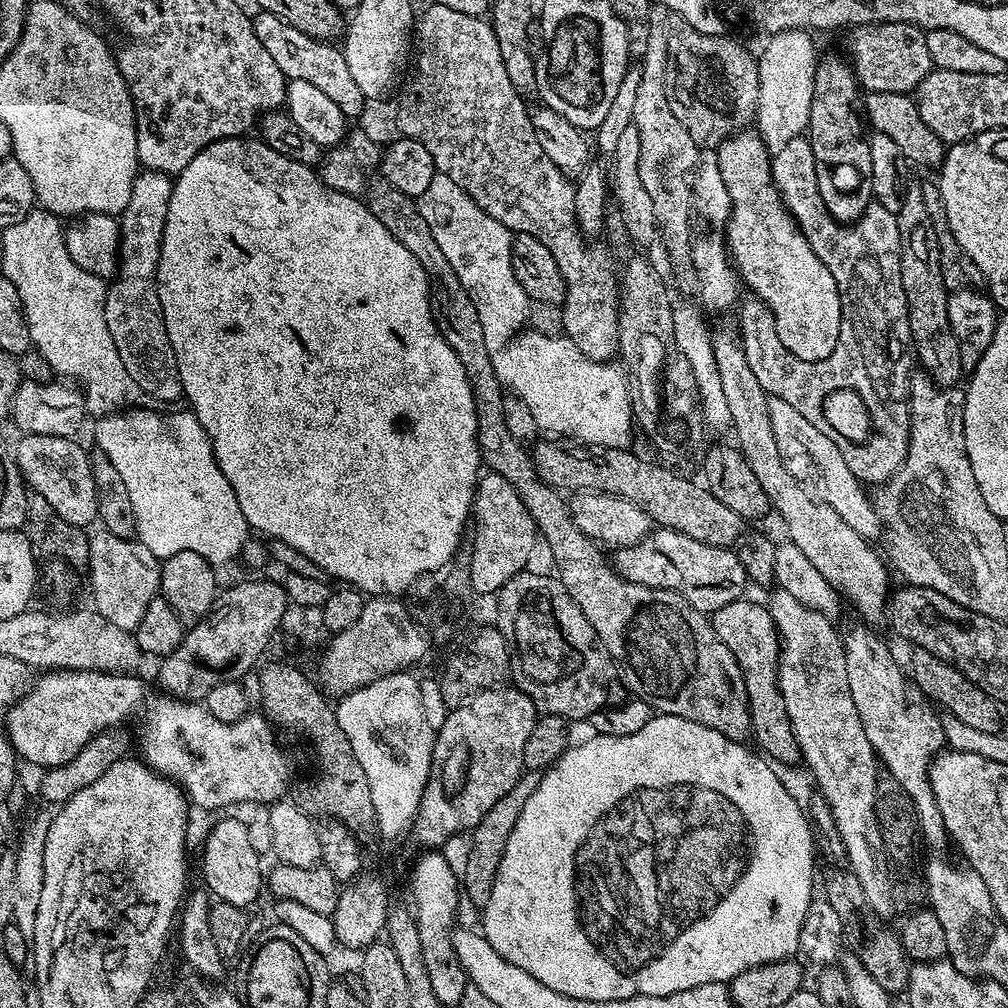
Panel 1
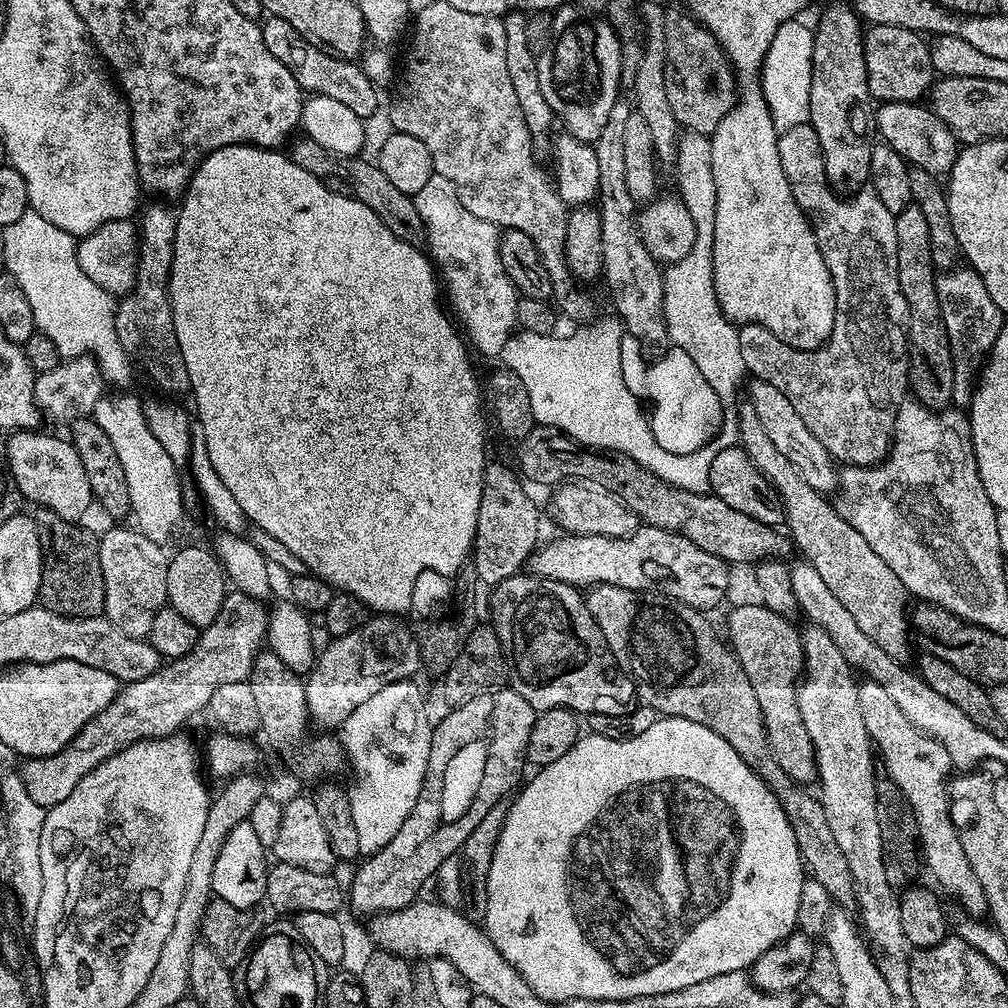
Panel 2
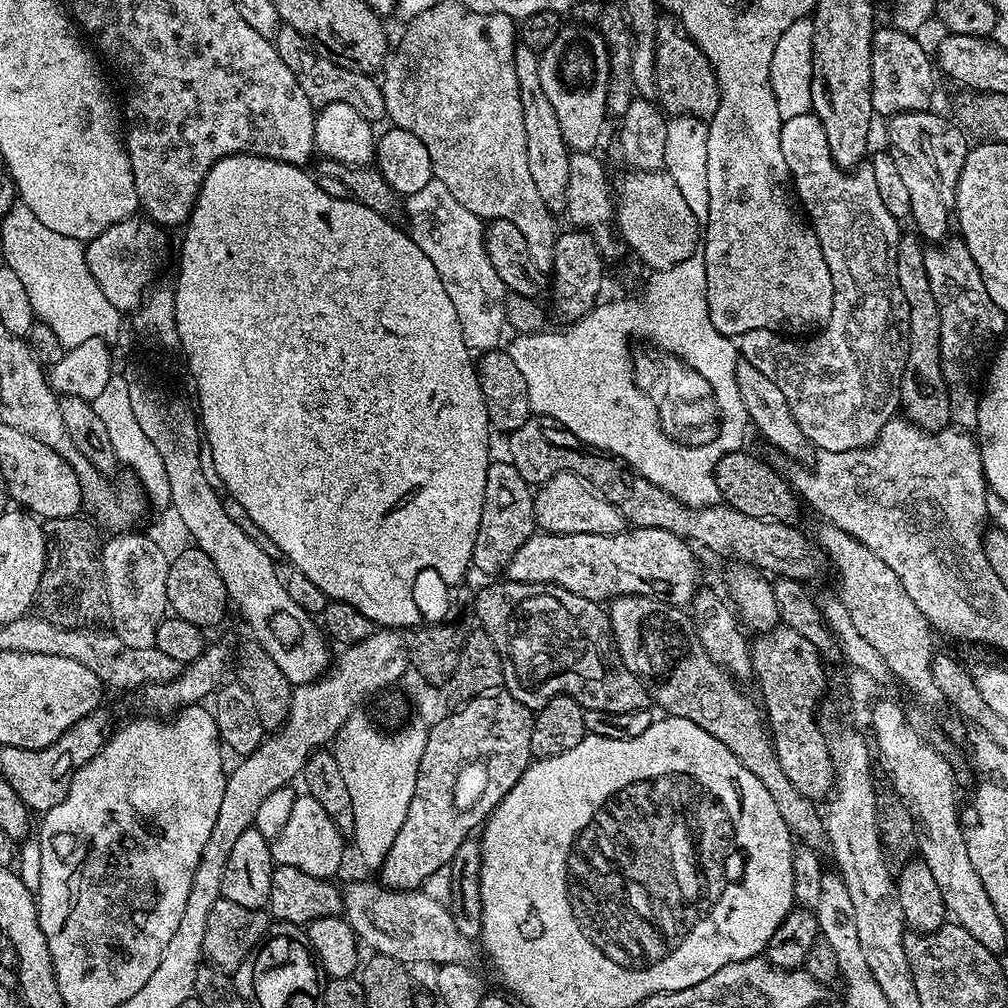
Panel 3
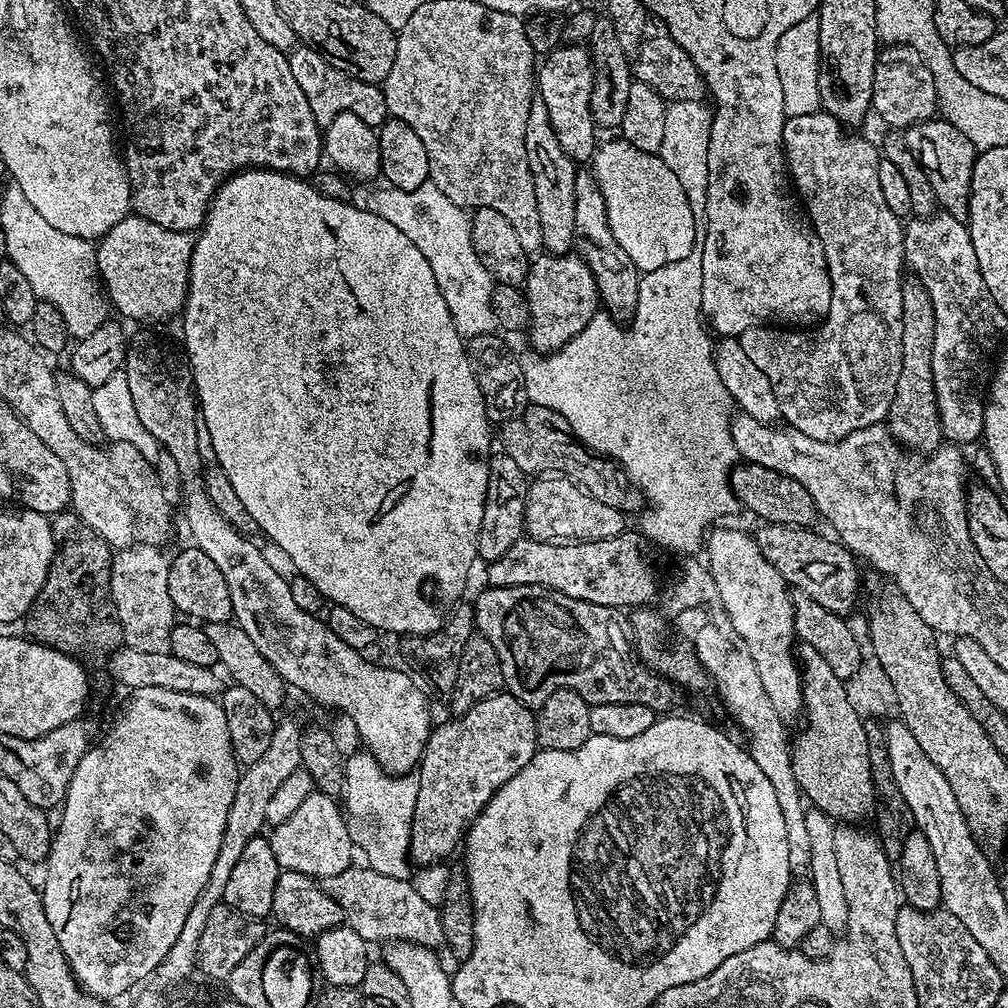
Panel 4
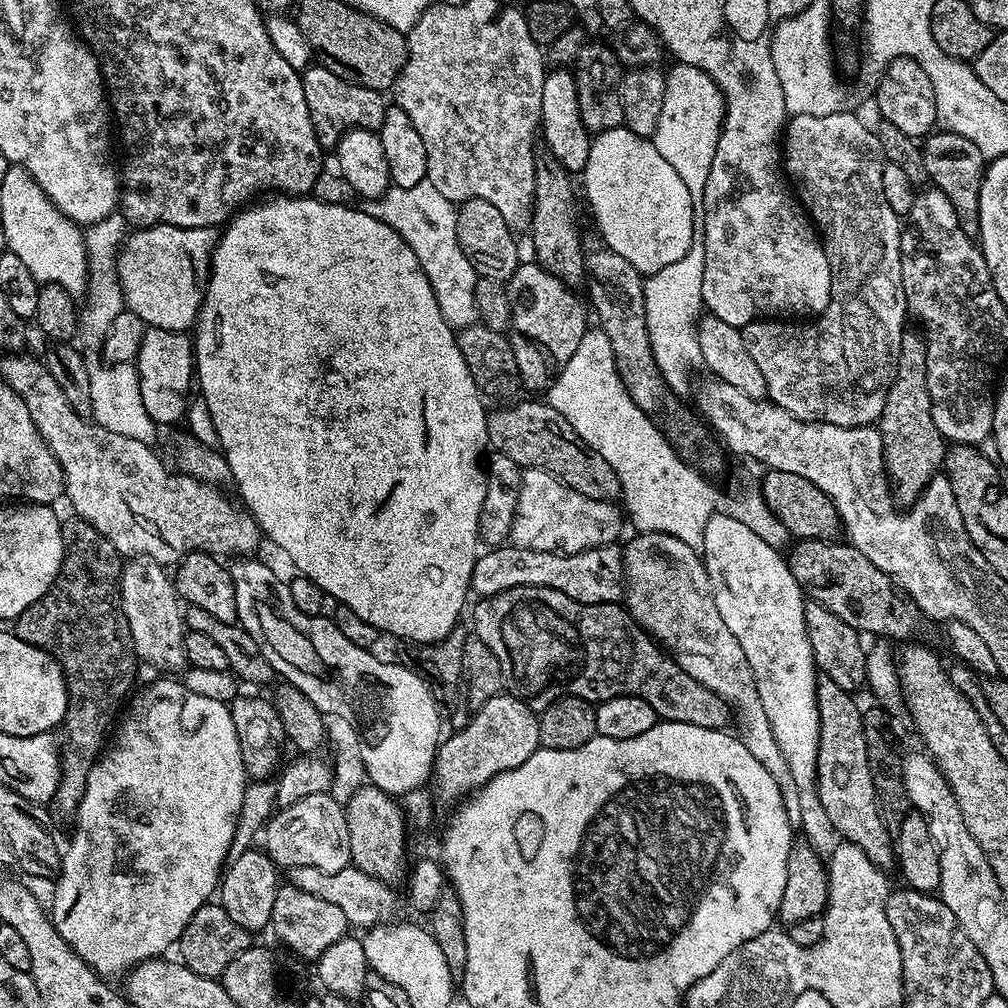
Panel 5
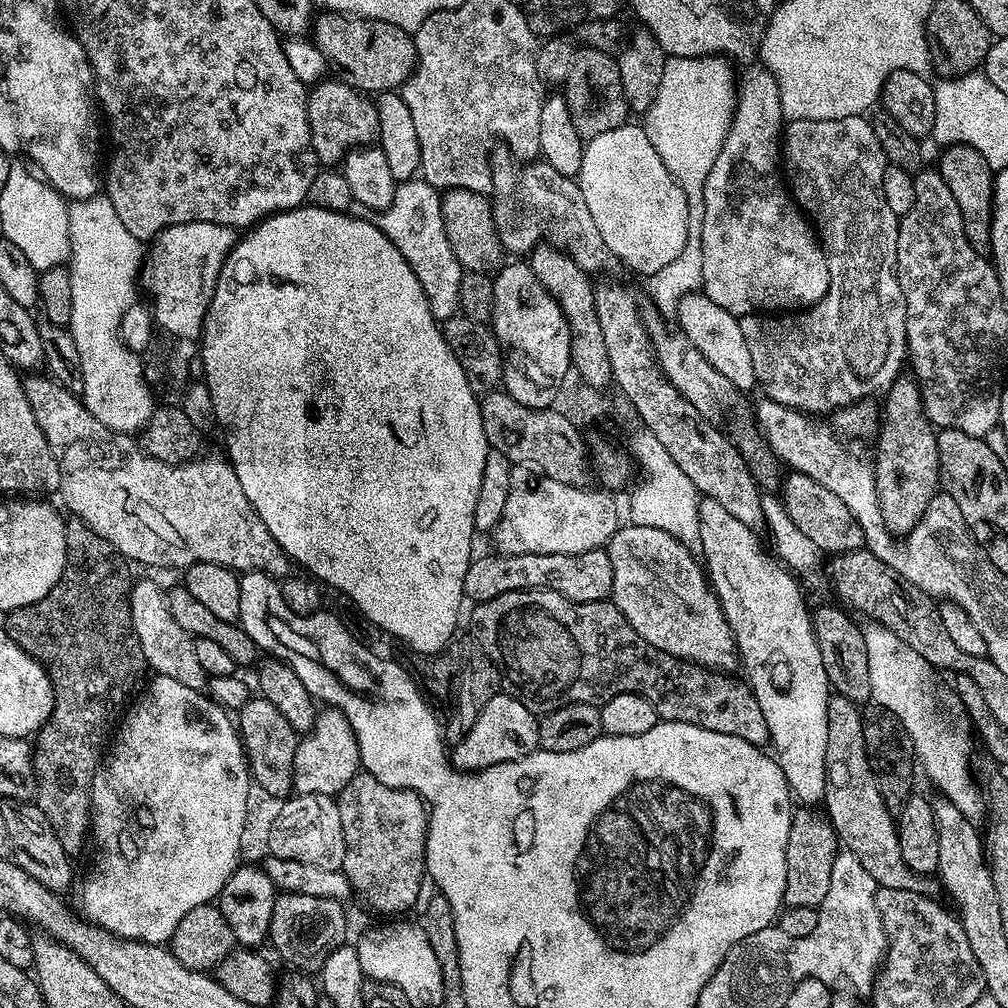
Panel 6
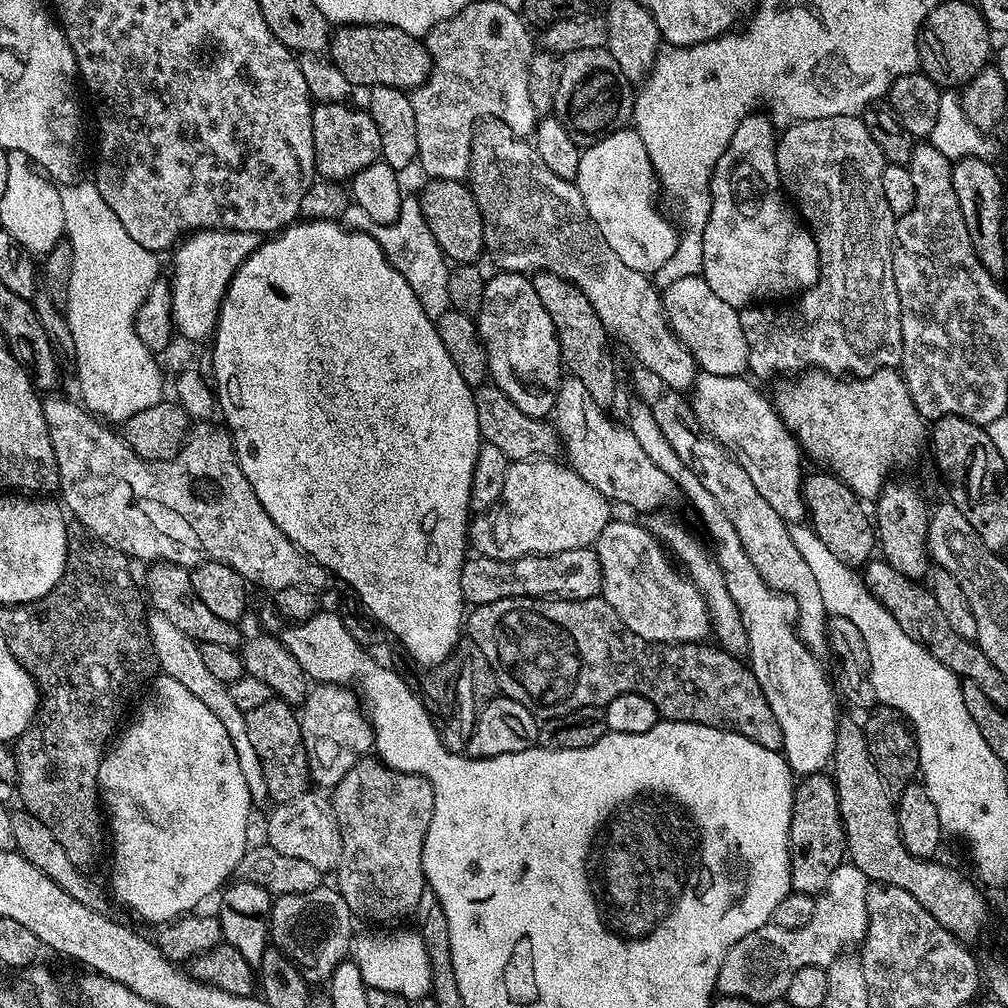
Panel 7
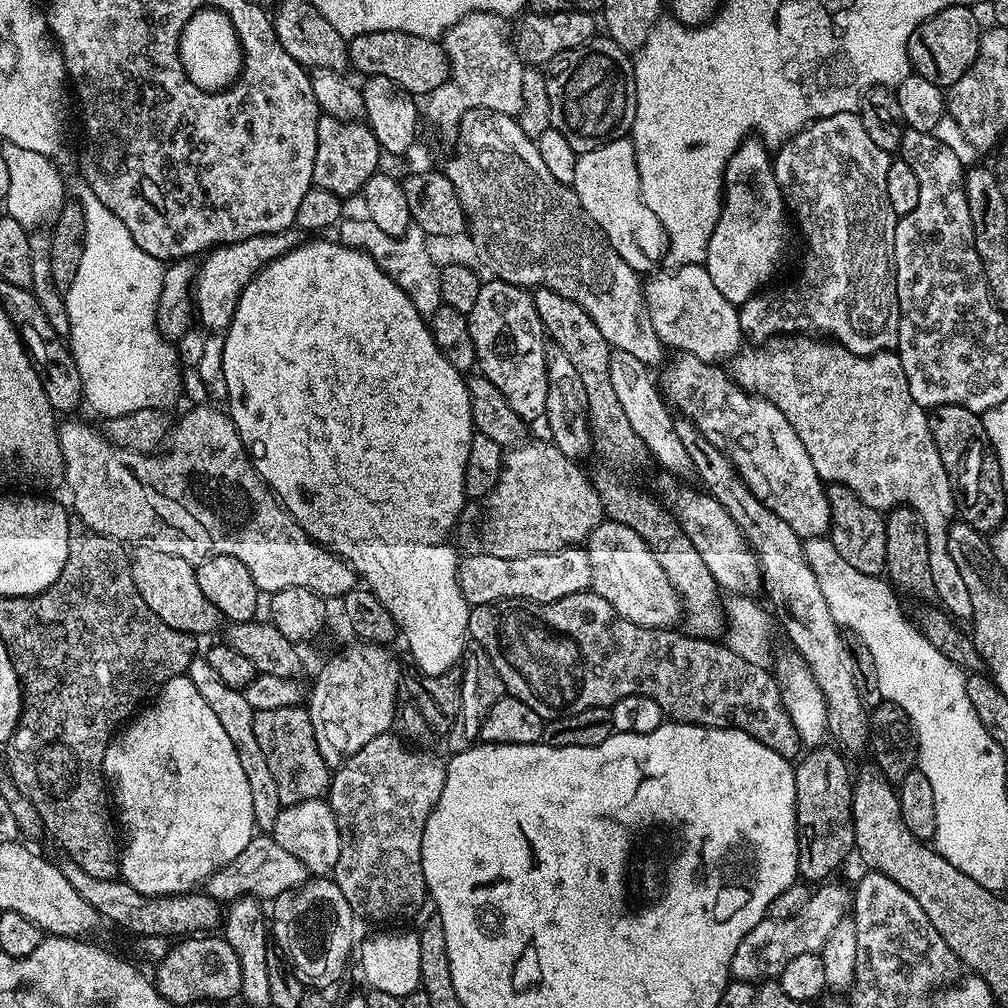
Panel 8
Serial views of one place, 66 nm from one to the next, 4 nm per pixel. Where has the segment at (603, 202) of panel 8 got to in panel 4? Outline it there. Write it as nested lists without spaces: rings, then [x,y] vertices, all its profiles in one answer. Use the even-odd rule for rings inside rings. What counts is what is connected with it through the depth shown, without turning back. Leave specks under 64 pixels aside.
[[[623,138],[615,139],[599,143],[592,159],[592,173],[598,182],[603,201],[606,202],[608,225],[615,241],[626,251],[641,273],[656,270],[688,257],[695,251],[698,242],[698,221],[691,213],[685,188],[679,182],[678,176],[666,166],[657,153],[638,150]]]

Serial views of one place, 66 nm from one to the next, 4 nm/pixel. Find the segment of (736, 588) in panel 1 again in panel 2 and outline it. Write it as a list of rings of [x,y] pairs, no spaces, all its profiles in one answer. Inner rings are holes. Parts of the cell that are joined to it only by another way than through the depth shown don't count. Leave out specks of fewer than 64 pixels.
[[[647,526],[637,527],[633,536],[622,538],[560,534],[557,540],[549,544],[541,543],[530,557],[531,575],[570,584],[577,590],[587,590],[598,584],[622,586],[635,592],[658,592],[699,610],[707,610],[723,602],[728,592],[728,571],[730,568],[725,561],[714,554],[706,554],[706,550],[694,546],[694,542],[679,536],[677,532]]]

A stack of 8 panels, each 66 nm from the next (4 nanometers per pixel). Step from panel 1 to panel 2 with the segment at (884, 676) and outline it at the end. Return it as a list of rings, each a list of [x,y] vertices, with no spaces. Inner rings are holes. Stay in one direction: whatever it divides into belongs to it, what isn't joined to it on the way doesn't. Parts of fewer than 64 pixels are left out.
[[[865,679],[857,687],[856,693],[858,706],[862,710],[862,722],[879,759],[880,756],[884,759],[884,768],[888,771],[887,779],[895,783],[905,796],[917,820],[920,851],[927,870],[929,868],[932,871],[933,878],[954,899],[961,900],[968,908],[973,908],[976,911],[973,913],[987,913],[988,903],[984,897],[982,882],[978,882],[978,874],[974,874],[970,862],[966,862],[966,850],[962,850],[958,830],[950,818],[948,771],[953,771],[954,765],[950,754],[946,754],[946,746],[914,727],[906,718],[906,714],[898,710],[894,698],[890,698],[890,694],[886,694],[886,690],[878,682]]]

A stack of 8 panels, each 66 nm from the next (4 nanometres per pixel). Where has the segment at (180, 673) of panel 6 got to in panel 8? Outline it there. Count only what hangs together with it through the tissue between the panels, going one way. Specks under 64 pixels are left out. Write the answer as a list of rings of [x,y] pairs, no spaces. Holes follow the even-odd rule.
[[[197,658],[193,660],[187,670],[190,682],[198,689],[198,694],[206,698],[210,710],[222,722],[230,742],[238,750],[238,762],[242,762],[242,770],[246,770],[246,782],[250,782],[250,802],[254,802],[254,818],[256,827],[260,830],[270,830],[278,822],[278,814],[281,810],[281,802],[278,798],[278,782],[274,782],[274,774],[270,774],[270,766],[266,763],[266,754],[262,754],[262,746],[258,746],[258,738],[254,734],[254,712],[250,702],[246,702],[243,691],[239,688],[226,686],[218,674],[214,674],[213,668],[208,664],[207,659]]]

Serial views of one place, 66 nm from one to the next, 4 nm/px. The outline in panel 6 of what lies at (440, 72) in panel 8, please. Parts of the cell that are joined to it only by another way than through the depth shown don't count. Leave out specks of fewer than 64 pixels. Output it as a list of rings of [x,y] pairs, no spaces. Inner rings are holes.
[[[324,10],[312,21],[310,39],[316,43],[318,50],[322,50],[329,69],[344,83],[365,94],[399,89],[416,70],[413,33],[390,22]]]

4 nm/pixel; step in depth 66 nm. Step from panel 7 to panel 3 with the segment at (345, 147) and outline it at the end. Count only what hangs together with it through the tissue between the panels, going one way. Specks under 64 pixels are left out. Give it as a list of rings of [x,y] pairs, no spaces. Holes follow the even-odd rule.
[[[287,26],[277,27],[274,43],[282,62],[286,62],[286,66],[290,66],[290,70],[296,76],[298,86],[302,86],[302,90],[306,90],[306,98],[310,98],[312,105],[323,106],[334,102],[346,102],[346,106],[354,106],[354,110],[358,110],[358,114],[362,114],[362,118],[373,122],[385,119],[384,89],[377,81],[376,84],[372,81],[375,79],[369,73],[346,70],[342,66],[330,62],[330,58],[321,54],[305,36],[298,34],[298,30]]]

